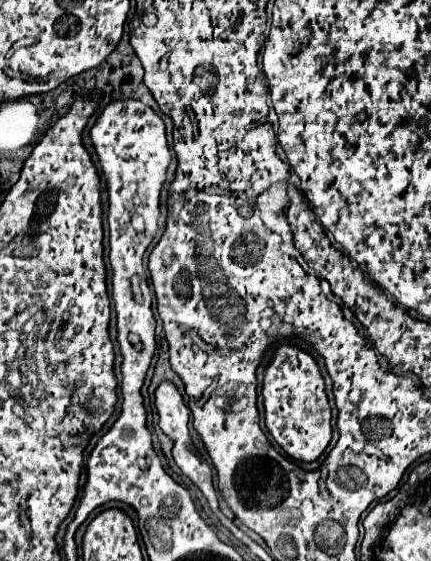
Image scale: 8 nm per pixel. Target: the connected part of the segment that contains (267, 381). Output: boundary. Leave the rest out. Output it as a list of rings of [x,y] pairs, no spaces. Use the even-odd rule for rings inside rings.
[[[282,344],[272,354],[270,364],[264,370],[264,420],[276,444],[294,460],[314,462],[326,450],[332,440],[330,402],[326,396],[324,378],[318,362],[306,350]]]

